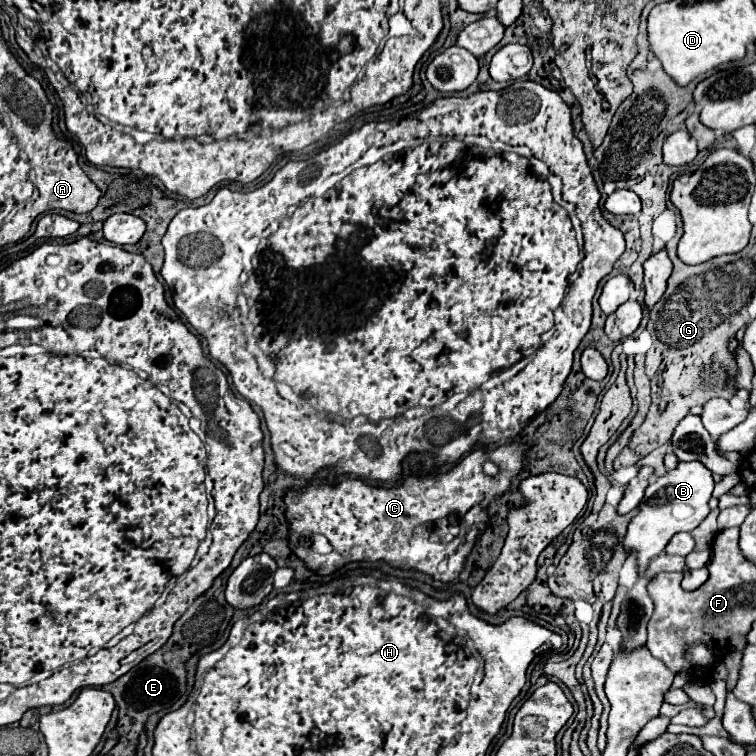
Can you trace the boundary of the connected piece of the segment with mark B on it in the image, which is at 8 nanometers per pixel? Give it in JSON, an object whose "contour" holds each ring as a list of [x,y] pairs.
{"contour":[[[680,462],[676,470],[670,470],[654,484],[646,488],[644,500],[640,504],[640,512],[630,520],[628,534],[624,538],[626,552],[636,554],[638,574],[644,576],[652,558],[660,556],[670,542],[670,538],[678,532],[692,532],[710,512],[708,500],[714,490],[712,472],[704,468],[700,462]]]}

